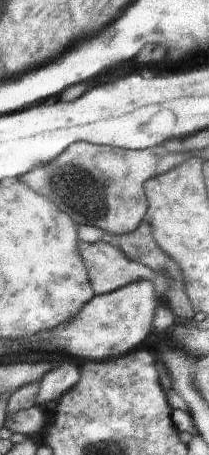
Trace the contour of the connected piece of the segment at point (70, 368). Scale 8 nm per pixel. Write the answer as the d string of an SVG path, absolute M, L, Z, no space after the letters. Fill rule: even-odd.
M72 362L55 364L51 371L45 373L45 377L39 383L39 391L35 397L36 405L48 405L51 401L58 400L69 389L73 389L80 379L79 368Z

